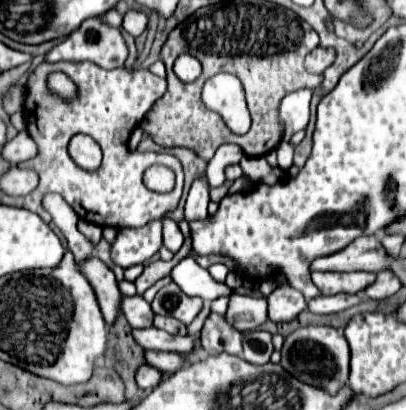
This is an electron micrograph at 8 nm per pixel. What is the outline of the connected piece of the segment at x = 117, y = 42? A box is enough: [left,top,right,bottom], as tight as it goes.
[45,18,127,70]

